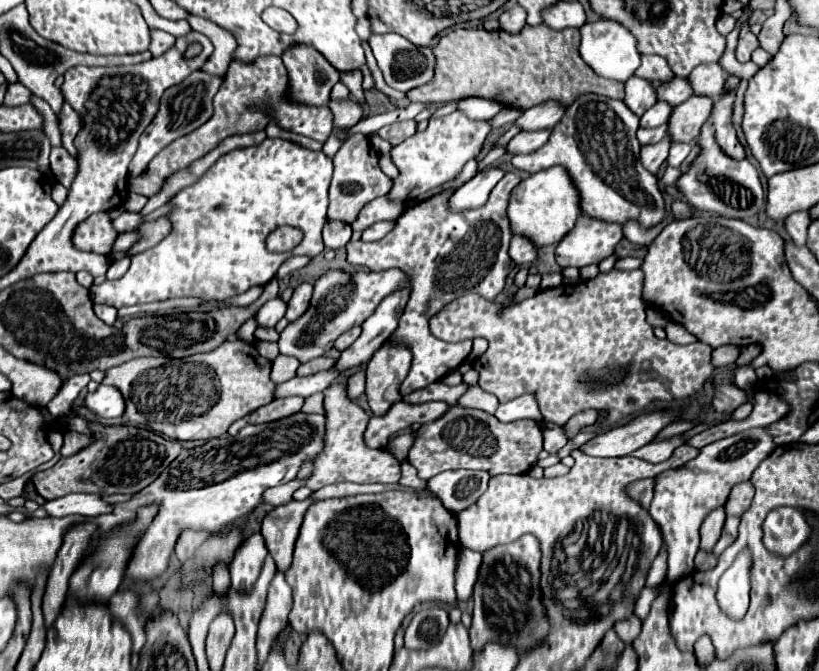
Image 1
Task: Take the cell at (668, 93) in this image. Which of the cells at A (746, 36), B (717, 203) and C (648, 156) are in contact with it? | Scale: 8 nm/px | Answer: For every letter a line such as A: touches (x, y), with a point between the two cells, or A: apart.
A: apart
B: apart
C: apart

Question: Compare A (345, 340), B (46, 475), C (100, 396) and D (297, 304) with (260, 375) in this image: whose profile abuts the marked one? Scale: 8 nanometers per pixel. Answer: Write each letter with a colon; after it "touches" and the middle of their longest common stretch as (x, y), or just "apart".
A: apart
B: touches (154, 432)
C: touches (120, 394)
D: apart

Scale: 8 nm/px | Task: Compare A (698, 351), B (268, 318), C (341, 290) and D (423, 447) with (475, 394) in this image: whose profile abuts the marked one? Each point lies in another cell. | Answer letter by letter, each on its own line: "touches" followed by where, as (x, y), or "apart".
A: touches (489, 392)
B: apart
C: apart
D: touches (475, 408)

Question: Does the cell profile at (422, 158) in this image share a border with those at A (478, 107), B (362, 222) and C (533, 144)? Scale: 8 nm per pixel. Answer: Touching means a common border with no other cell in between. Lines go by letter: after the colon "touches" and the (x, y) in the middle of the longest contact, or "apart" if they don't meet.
A: touches (472, 117)
B: touches (395, 200)
C: apart

